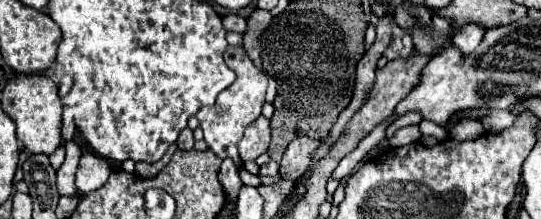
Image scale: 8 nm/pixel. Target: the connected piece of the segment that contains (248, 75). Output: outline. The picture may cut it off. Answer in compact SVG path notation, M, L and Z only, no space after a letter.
M229 45L223 51L223 59L225 59L227 67L235 71L237 79L225 91L219 93L217 103L213 107L201 107L197 113L197 119L201 123L209 149L217 157L221 157L221 159L231 157L237 165L241 165L239 153L237 153L237 143L243 137L245 127L251 125L261 115L261 107L265 103L265 91L267 91L267 75L249 59L249 55L245 53L245 49L241 45L239 47Z

